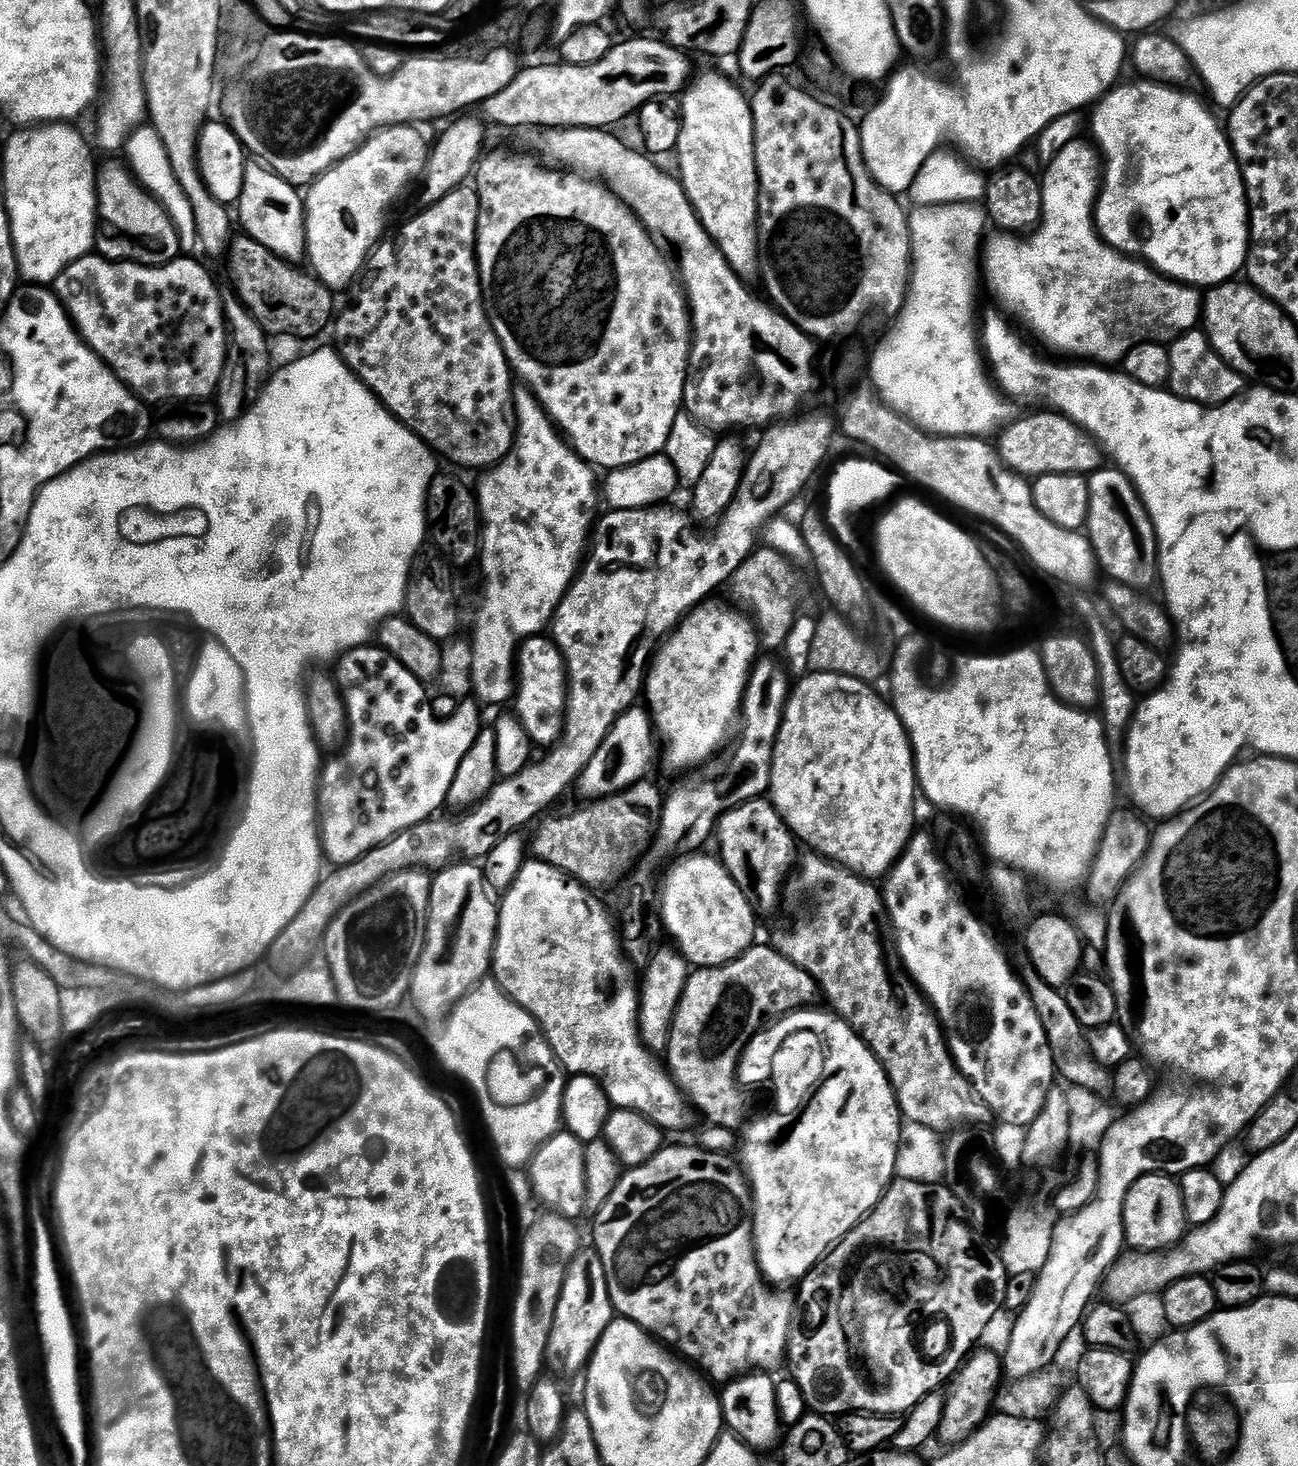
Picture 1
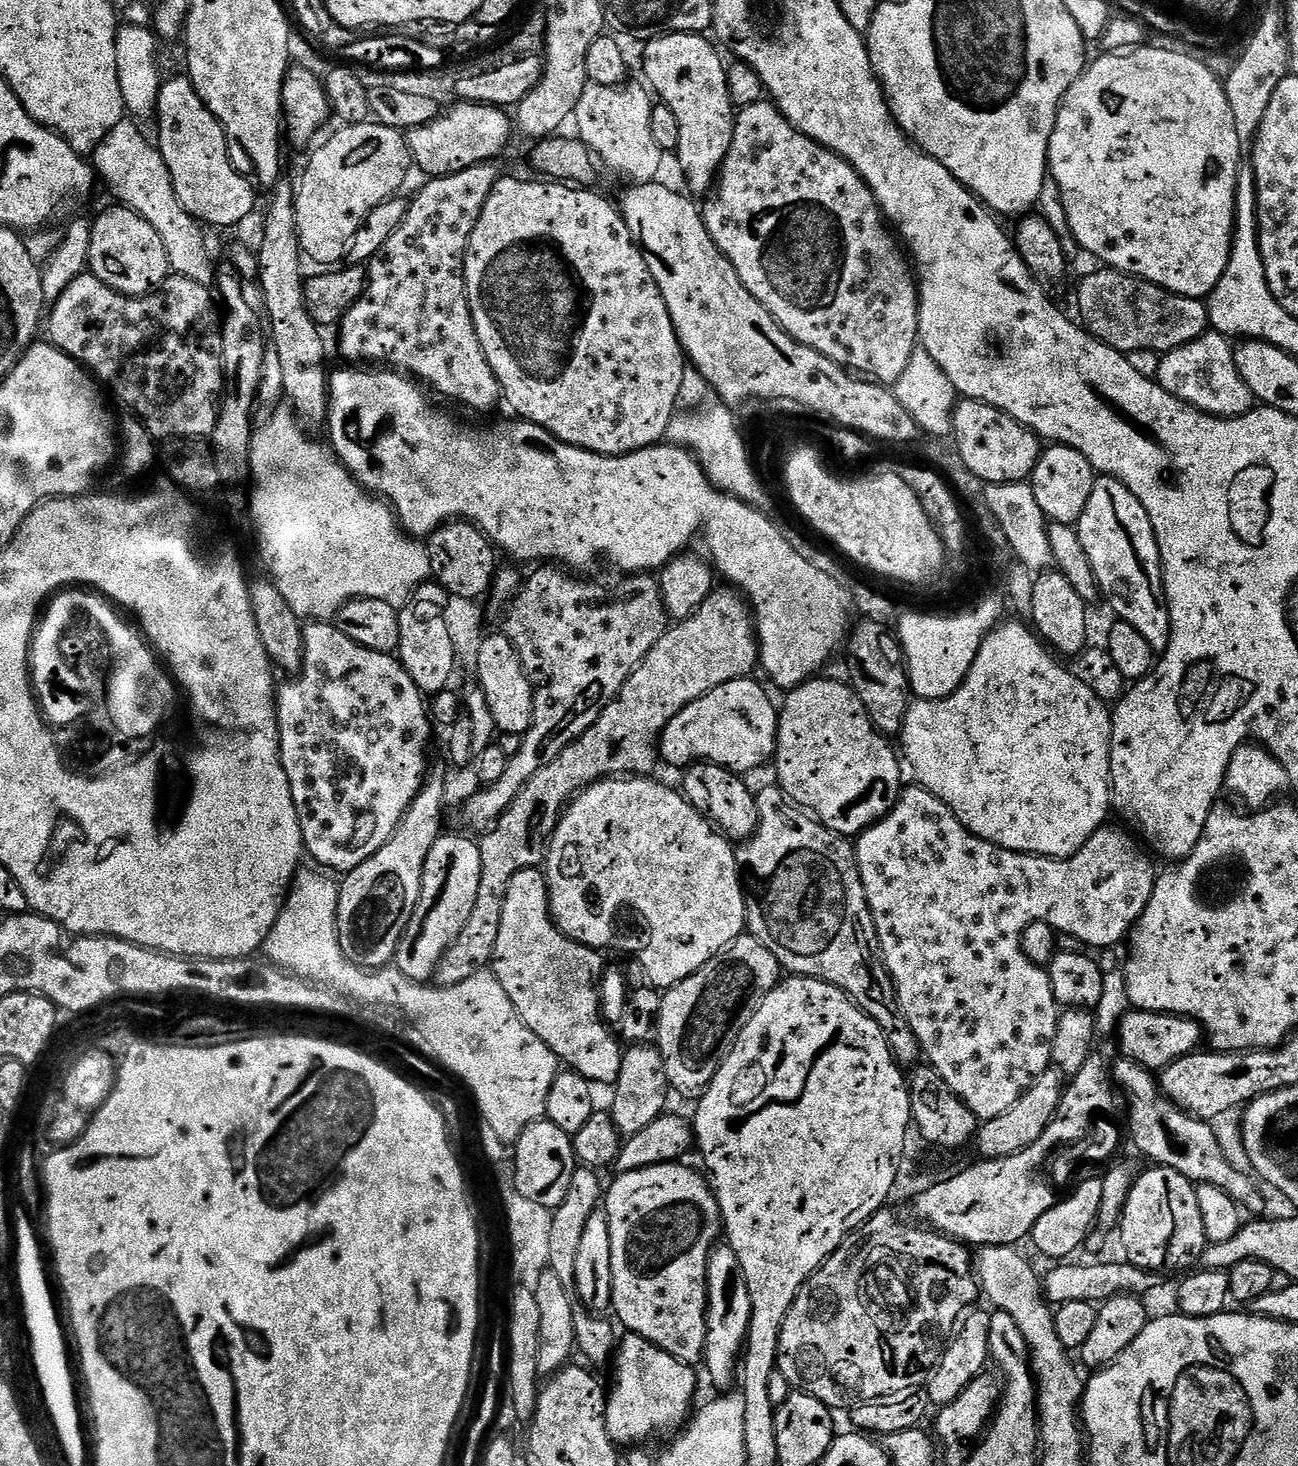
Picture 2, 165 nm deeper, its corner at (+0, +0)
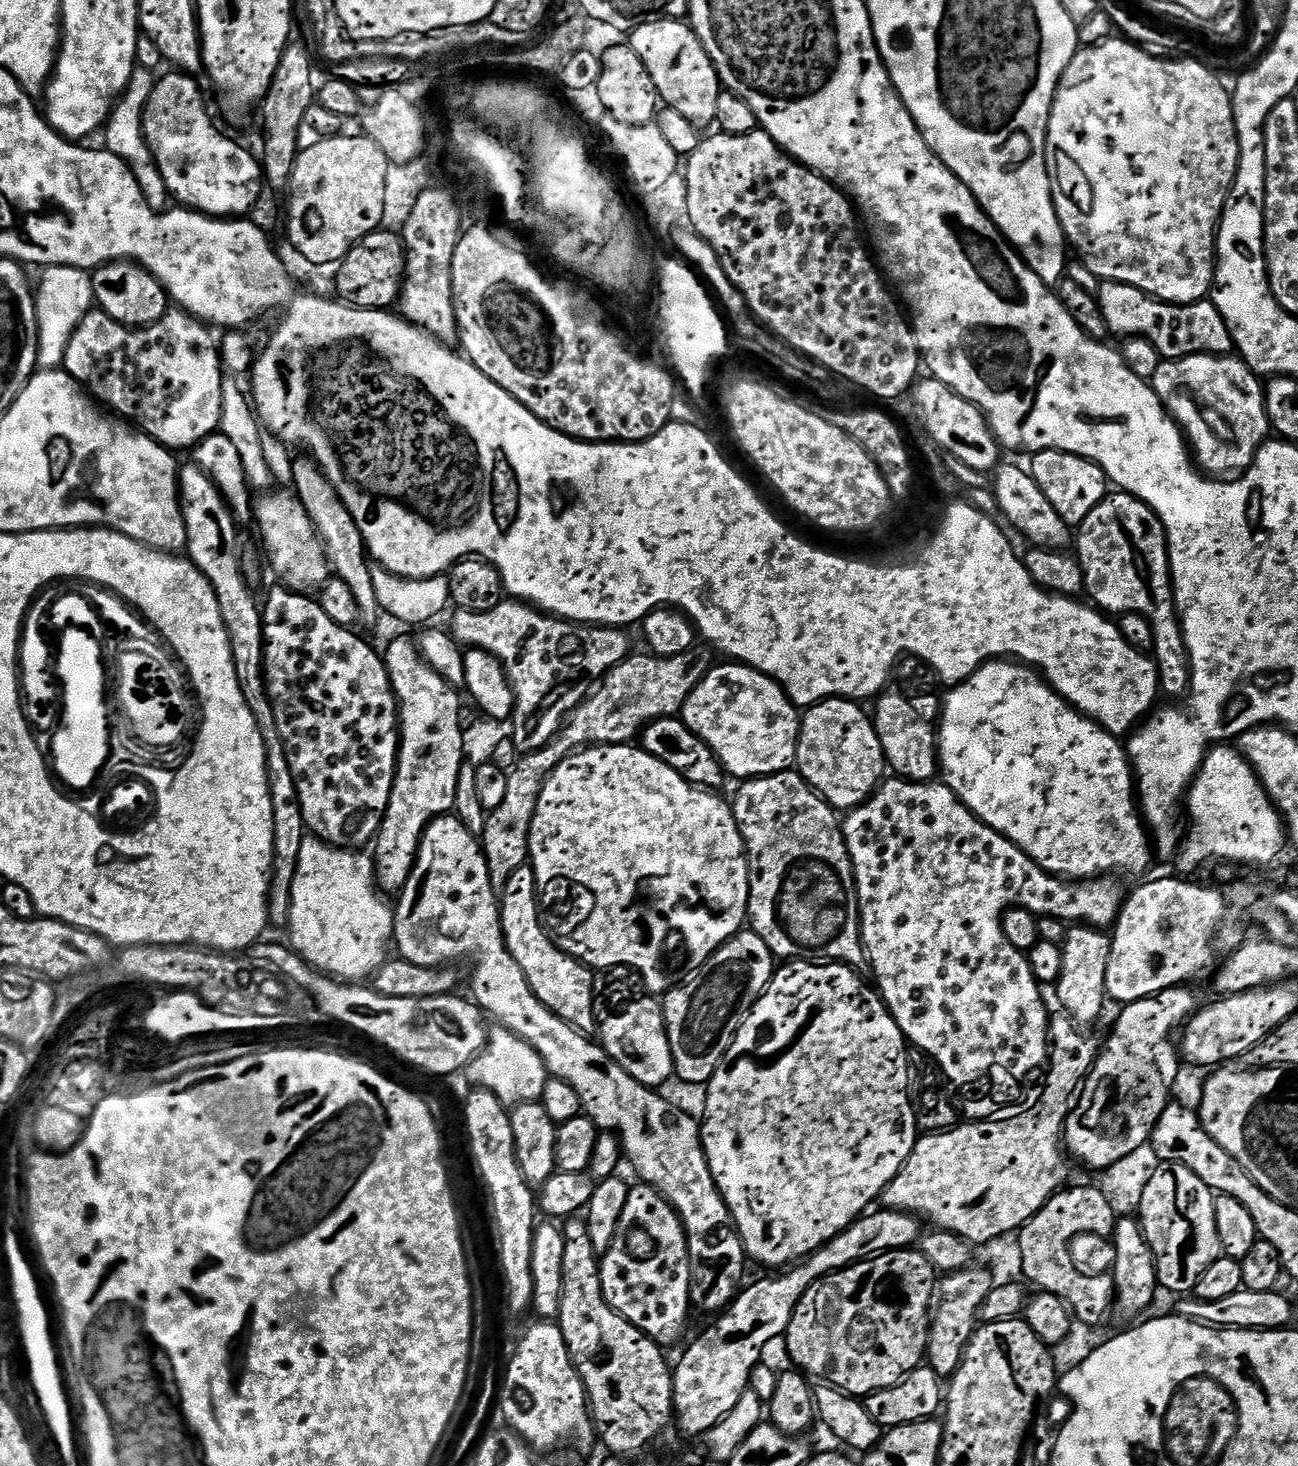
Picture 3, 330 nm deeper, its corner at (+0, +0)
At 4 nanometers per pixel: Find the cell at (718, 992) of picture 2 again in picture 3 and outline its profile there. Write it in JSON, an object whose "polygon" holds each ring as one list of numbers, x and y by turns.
{"polygon":[[741,930,731,936,701,968,695,969,685,984,669,987,662,1005,676,1078,699,1086,707,1085,730,1042,736,1037,744,1015,768,988,773,971,774,957,770,946,766,946,756,932]]}

